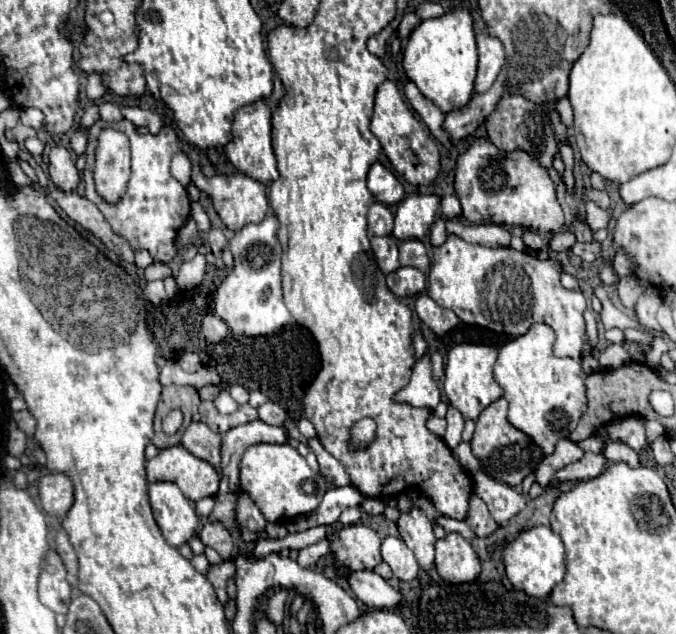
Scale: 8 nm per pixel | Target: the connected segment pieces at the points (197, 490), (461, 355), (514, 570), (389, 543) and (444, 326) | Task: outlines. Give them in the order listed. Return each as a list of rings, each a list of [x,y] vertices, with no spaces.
[[[184,446],[164,448],[156,458],[148,460],[146,478],[148,482],[174,482],[192,502],[218,492],[216,470],[208,462],[192,456]]]
[[[458,344],[448,352],[448,364],[444,370],[444,394],[452,408],[456,408],[464,420],[478,420],[480,412],[502,398],[502,388],[492,376],[492,366],[496,362],[496,350],[486,344]]]
[[[536,524],[520,530],[512,542],[502,540],[500,544],[488,548],[488,554],[492,560],[500,560],[504,564],[506,576],[510,578],[512,586],[530,596],[548,598],[550,590],[564,578],[564,544],[560,536],[556,536],[546,524]]]
[[[386,536],[382,540],[382,560],[392,568],[394,576],[404,582],[414,580],[420,572],[416,556],[408,550],[404,540],[396,536]]]
[[[428,294],[418,296],[418,300],[414,304],[414,310],[416,310],[418,318],[428,328],[432,328],[438,336],[444,336],[448,330],[452,330],[460,322],[458,316],[452,310],[446,310],[442,306],[438,306]]]

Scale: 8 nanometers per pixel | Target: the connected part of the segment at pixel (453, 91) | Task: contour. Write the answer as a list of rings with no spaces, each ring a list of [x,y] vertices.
[[[454,6],[446,10],[438,18],[422,20],[408,38],[404,50],[404,72],[418,86],[418,90],[432,100],[442,112],[456,110],[466,106],[474,92],[476,78],[476,34],[474,34],[474,18],[468,8]]]

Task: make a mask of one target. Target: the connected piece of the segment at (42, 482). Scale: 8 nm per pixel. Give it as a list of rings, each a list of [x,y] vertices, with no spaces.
[[[48,474],[38,480],[38,496],[46,514],[64,518],[74,502],[74,488],[68,476]]]

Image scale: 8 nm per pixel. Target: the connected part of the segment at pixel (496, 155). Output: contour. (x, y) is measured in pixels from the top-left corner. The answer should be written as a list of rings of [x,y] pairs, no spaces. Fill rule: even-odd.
[[[488,138],[474,140],[456,160],[454,190],[462,204],[462,216],[468,222],[524,226],[540,234],[556,234],[564,228],[564,214],[548,170],[524,150],[504,154]]]

